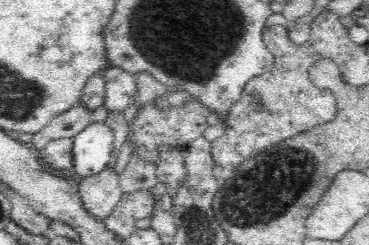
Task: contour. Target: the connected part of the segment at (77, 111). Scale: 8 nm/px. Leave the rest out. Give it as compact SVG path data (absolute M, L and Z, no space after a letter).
M79 103L65 113L54 117L41 131L33 134L29 145L40 154L51 141L60 138L75 138L92 121L92 113Z

